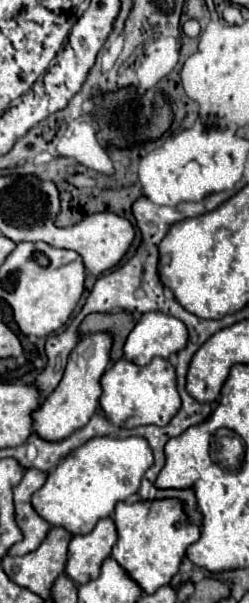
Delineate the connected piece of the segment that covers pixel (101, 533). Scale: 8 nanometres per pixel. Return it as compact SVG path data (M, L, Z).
M111 517L101 519L97 527L87 535L75 535L69 543L69 559L65 573L71 575L73 583L83 585L99 577L103 561L111 555L117 543L117 529Z

